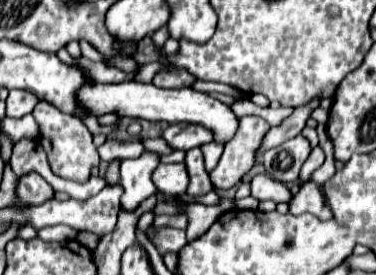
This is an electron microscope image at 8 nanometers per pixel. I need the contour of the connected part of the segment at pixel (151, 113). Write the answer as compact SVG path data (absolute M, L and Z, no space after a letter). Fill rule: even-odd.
M134 80L120 82L120 84L92 82L92 84L84 84L76 92L76 102L80 108L88 110L96 118L116 112L120 118L128 116L128 118L142 118L142 120L168 122L168 124L176 124L176 122L200 124L200 126L210 128L214 132L214 140L220 144L226 144L230 140L230 136L234 136L234 132L238 130L238 118L226 104L222 104L220 100L216 100L208 94L196 92L192 88L164 90L154 84L142 84L142 82L134 82Z

